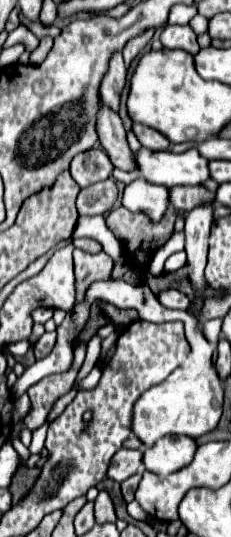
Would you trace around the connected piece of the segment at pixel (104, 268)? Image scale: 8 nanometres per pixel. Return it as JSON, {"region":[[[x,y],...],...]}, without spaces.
{"region":[[[74,250],[74,274],[76,274],[76,304],[84,302],[86,290],[96,280],[108,280],[114,260],[106,252],[88,254],[84,250]]]}

